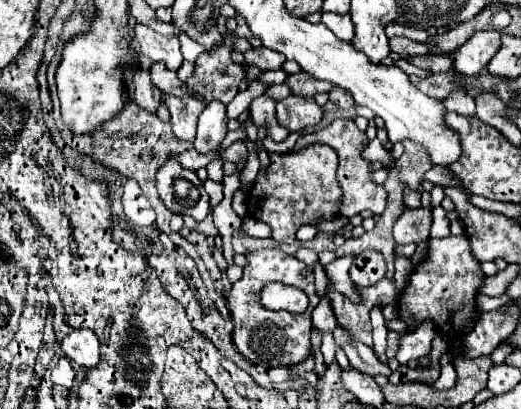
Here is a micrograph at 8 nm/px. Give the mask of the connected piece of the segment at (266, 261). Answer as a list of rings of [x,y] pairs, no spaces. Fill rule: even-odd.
[[[263,249],[255,253],[247,253],[249,265],[243,271],[243,277],[233,283],[233,289],[227,297],[229,311],[235,321],[233,329],[233,343],[237,351],[249,359],[253,365],[265,365],[265,367],[279,367],[279,365],[299,365],[307,359],[311,343],[309,343],[309,333],[311,333],[311,311],[319,303],[319,297],[315,293],[315,283],[313,283],[313,269],[305,265],[303,261],[295,259],[293,255],[287,255],[281,249]],[[269,281],[281,281],[287,285],[295,285],[301,291],[307,293],[309,297],[309,307],[305,313],[287,313],[287,311],[269,311],[261,305],[259,295],[263,285]]]

